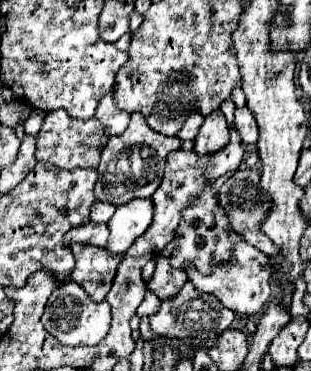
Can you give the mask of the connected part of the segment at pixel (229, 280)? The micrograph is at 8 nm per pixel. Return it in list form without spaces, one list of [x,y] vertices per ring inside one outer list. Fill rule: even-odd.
[[[229,231],[229,239],[231,243],[235,243],[235,255],[231,257],[231,263],[219,263],[219,267],[211,269],[211,275],[199,275],[199,271],[187,267],[187,277],[195,287],[199,287],[199,291],[215,295],[231,311],[239,315],[259,313],[271,295],[271,261],[267,255],[263,255],[259,249],[247,243],[239,233]]]

